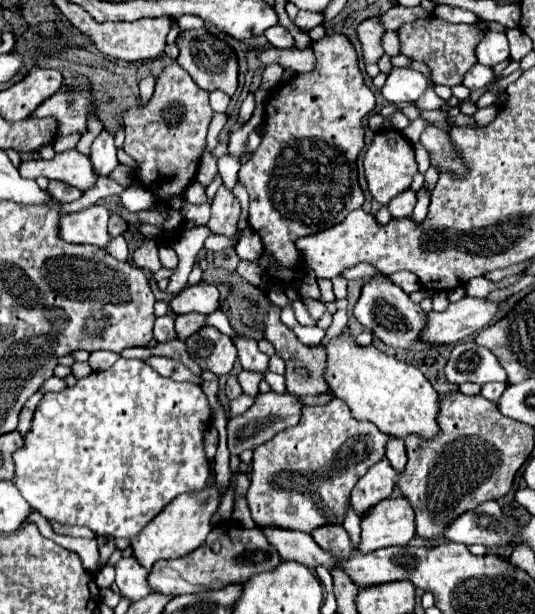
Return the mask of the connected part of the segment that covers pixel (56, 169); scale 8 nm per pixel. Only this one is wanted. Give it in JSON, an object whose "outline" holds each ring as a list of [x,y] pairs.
{"outline":[[[76,148],[60,152],[52,160],[44,160],[44,158],[26,160],[20,164],[20,174],[24,178],[46,176],[52,180],[60,180],[60,182],[80,188],[82,192],[94,188],[98,180],[96,172],[92,172],[90,156],[84,156]]]}

